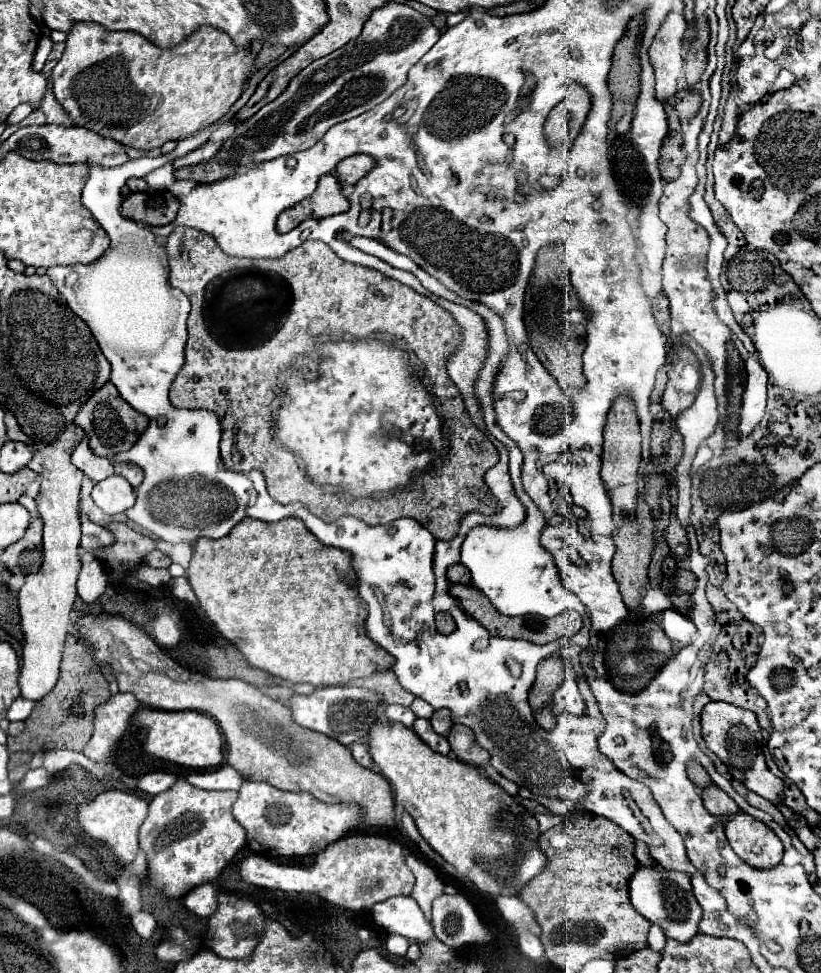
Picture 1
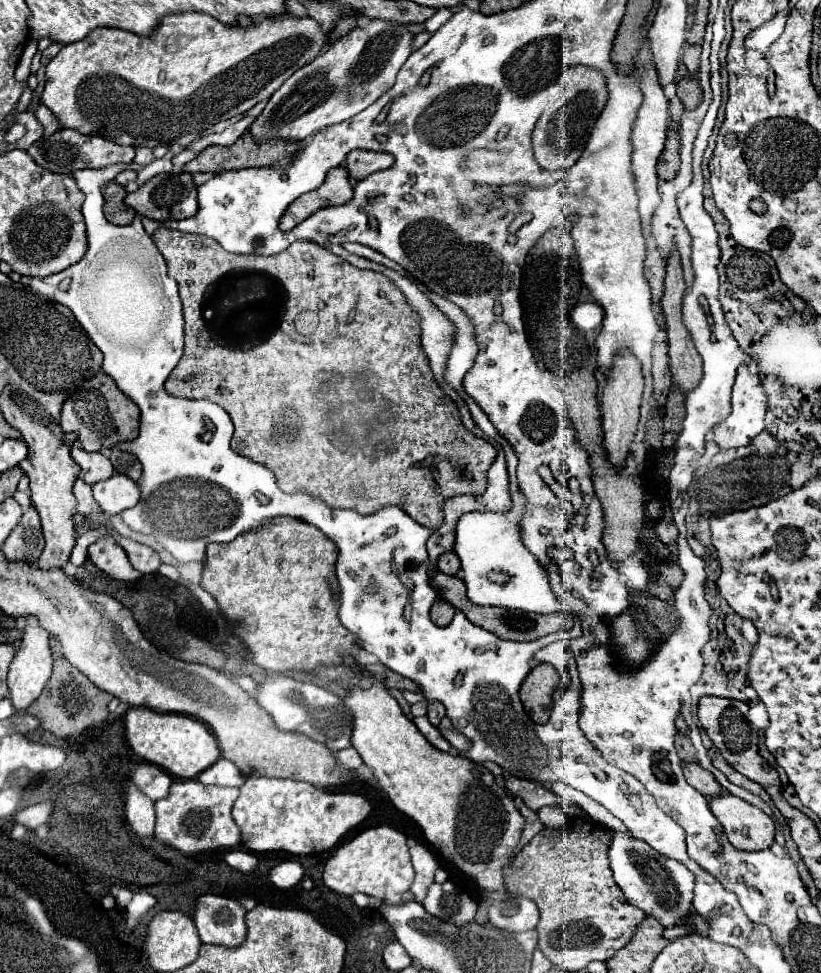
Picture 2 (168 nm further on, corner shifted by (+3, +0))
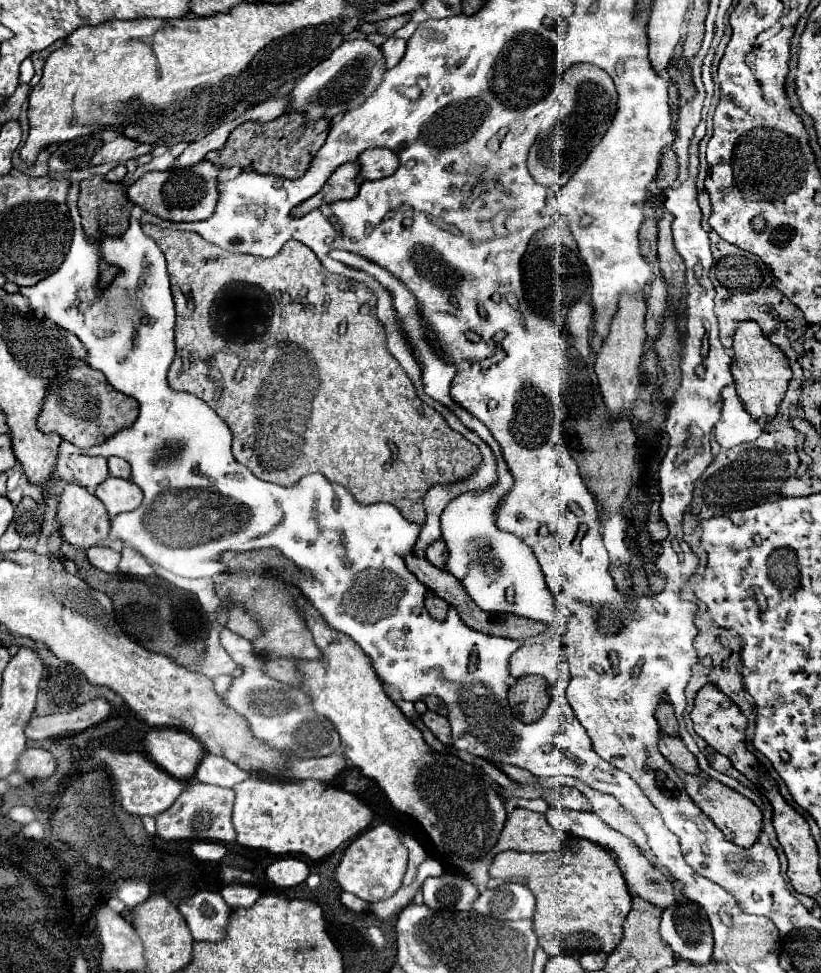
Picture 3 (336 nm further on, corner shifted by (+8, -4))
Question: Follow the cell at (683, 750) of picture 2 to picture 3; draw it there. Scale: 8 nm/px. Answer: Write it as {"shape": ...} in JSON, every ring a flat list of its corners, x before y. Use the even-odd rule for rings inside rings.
{"shape":[[661,703,657,707,657,721,659,721,659,727,665,735,677,735,677,719,673,715,673,707,669,703]]}

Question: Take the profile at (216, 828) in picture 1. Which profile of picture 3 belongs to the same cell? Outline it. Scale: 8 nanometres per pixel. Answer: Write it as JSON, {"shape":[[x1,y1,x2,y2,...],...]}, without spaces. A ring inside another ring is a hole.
{"shape":[[195,783,185,791,185,795,177,797,177,803,161,815,157,815,157,835,161,839,199,839,199,841,221,841,231,843,235,841,235,827,231,823,235,793,231,789,219,785,203,785]]}

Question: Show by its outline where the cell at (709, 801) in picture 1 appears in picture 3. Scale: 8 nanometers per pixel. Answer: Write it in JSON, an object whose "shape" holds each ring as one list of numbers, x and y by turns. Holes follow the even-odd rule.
{"shape":[[661,735,659,737,659,751,663,757,683,773,699,773,695,755,685,747,681,737,677,735]]}

